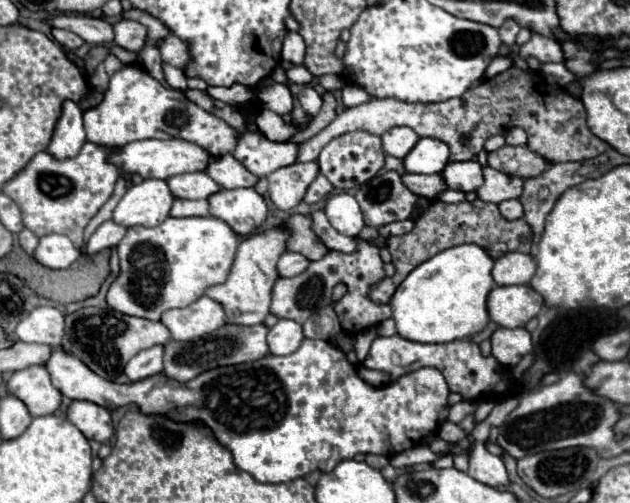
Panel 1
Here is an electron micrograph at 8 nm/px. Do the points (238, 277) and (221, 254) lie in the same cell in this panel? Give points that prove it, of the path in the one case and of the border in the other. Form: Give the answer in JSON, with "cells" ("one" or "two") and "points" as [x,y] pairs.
{"cells":"two","points":[[204,296],[204,291],[207,291],[208,287],[224,283],[228,278],[228,273],[234,262],[241,239]]}

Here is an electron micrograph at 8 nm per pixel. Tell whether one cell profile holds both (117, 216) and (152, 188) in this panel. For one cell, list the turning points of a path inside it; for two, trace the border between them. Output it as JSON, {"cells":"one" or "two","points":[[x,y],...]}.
{"cells":"one","points":[[136,204]]}

